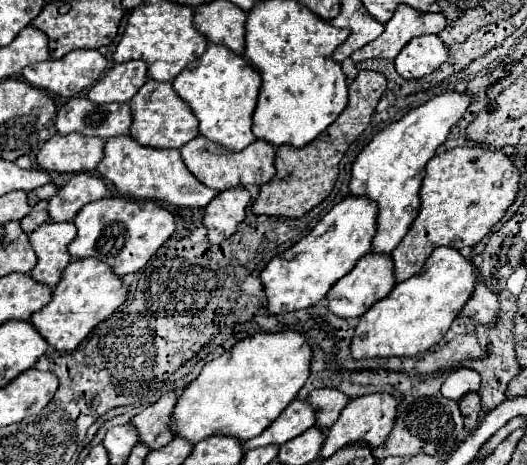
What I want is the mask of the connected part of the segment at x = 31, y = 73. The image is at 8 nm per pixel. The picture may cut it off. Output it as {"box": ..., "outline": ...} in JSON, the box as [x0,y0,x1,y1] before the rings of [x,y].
{"box":[22,49,108,97],"outline":[[[76,49],[68,55],[64,55],[62,59],[48,59],[48,61],[32,63],[32,65],[24,67],[22,77],[38,89],[46,89],[46,91],[58,93],[62,97],[74,97],[74,95],[80,95],[84,89],[92,87],[100,79],[100,75],[106,71],[106,65],[108,65],[108,61],[104,59],[104,55],[100,51]]]}

